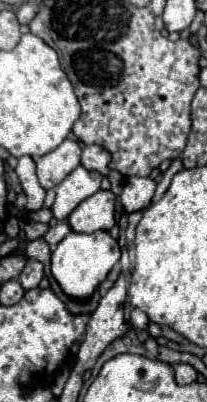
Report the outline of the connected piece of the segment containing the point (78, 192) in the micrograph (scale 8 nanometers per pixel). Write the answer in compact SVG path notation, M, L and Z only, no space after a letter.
M83 166L75 168L57 188L57 198L51 212L57 220L65 220L85 198L95 194L101 188L101 174L85 170Z

